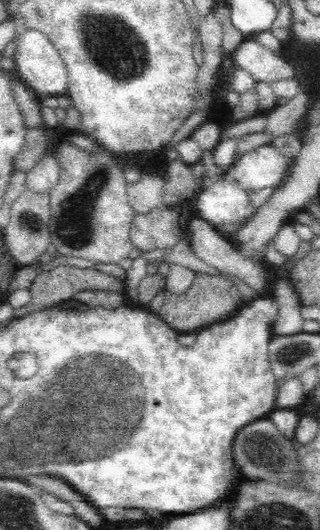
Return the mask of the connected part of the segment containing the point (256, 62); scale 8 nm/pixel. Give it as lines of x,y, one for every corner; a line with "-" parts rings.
253,38
243,41
232,53
233,62
243,70
251,73
258,82
272,83
275,80
293,78
295,70
285,60
281,51
267,49

